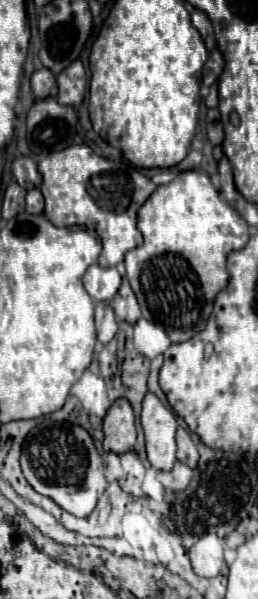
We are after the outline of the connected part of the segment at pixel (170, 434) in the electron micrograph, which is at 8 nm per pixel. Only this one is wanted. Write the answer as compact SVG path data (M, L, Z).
M148 393L142 403L142 429L146 437L148 461L154 469L170 471L176 463L176 415L154 395Z

